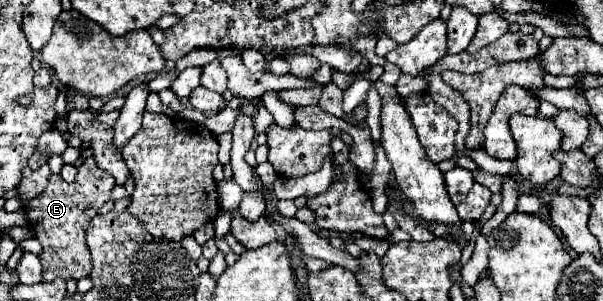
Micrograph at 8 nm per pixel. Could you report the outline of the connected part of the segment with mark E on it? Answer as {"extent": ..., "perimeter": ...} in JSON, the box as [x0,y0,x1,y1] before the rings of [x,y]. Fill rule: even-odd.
{"extent":[28,156,114,282],"perimeter":[[[88,156],[78,168],[74,184],[66,184],[60,174],[52,174],[48,188],[28,204],[28,220],[34,236],[42,244],[42,254],[38,256],[44,266],[44,282],[54,278],[84,278],[92,270],[92,256],[86,244],[86,228],[90,220],[98,214],[100,206],[111,198],[114,178],[96,166],[94,156]]]}

